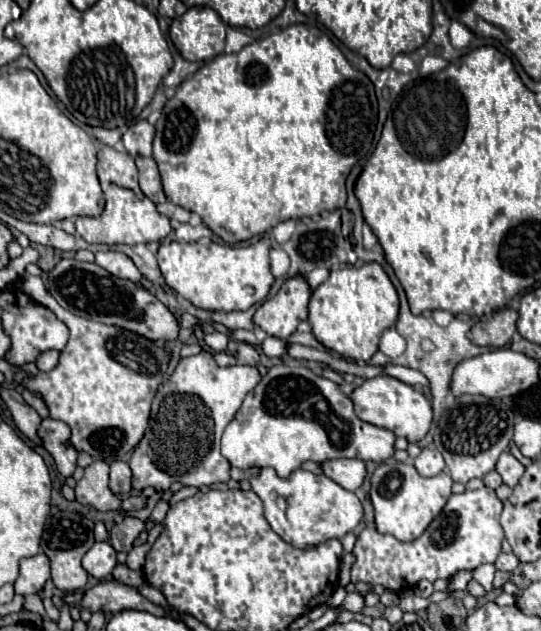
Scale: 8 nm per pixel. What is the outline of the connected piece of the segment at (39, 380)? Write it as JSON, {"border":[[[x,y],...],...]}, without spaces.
{"border":[[[22,273],[20,277],[22,291],[48,307],[70,329],[70,339],[60,351],[58,365],[48,373],[30,375],[22,385],[32,393],[40,393],[48,405],[50,417],[64,421],[70,427],[70,439],[78,453],[84,451],[106,461],[124,459],[146,431],[150,403],[168,371],[172,355],[164,347],[158,347],[158,343],[136,333],[82,319],[62,309],[54,297],[50,297],[40,277],[30,273]]]}

